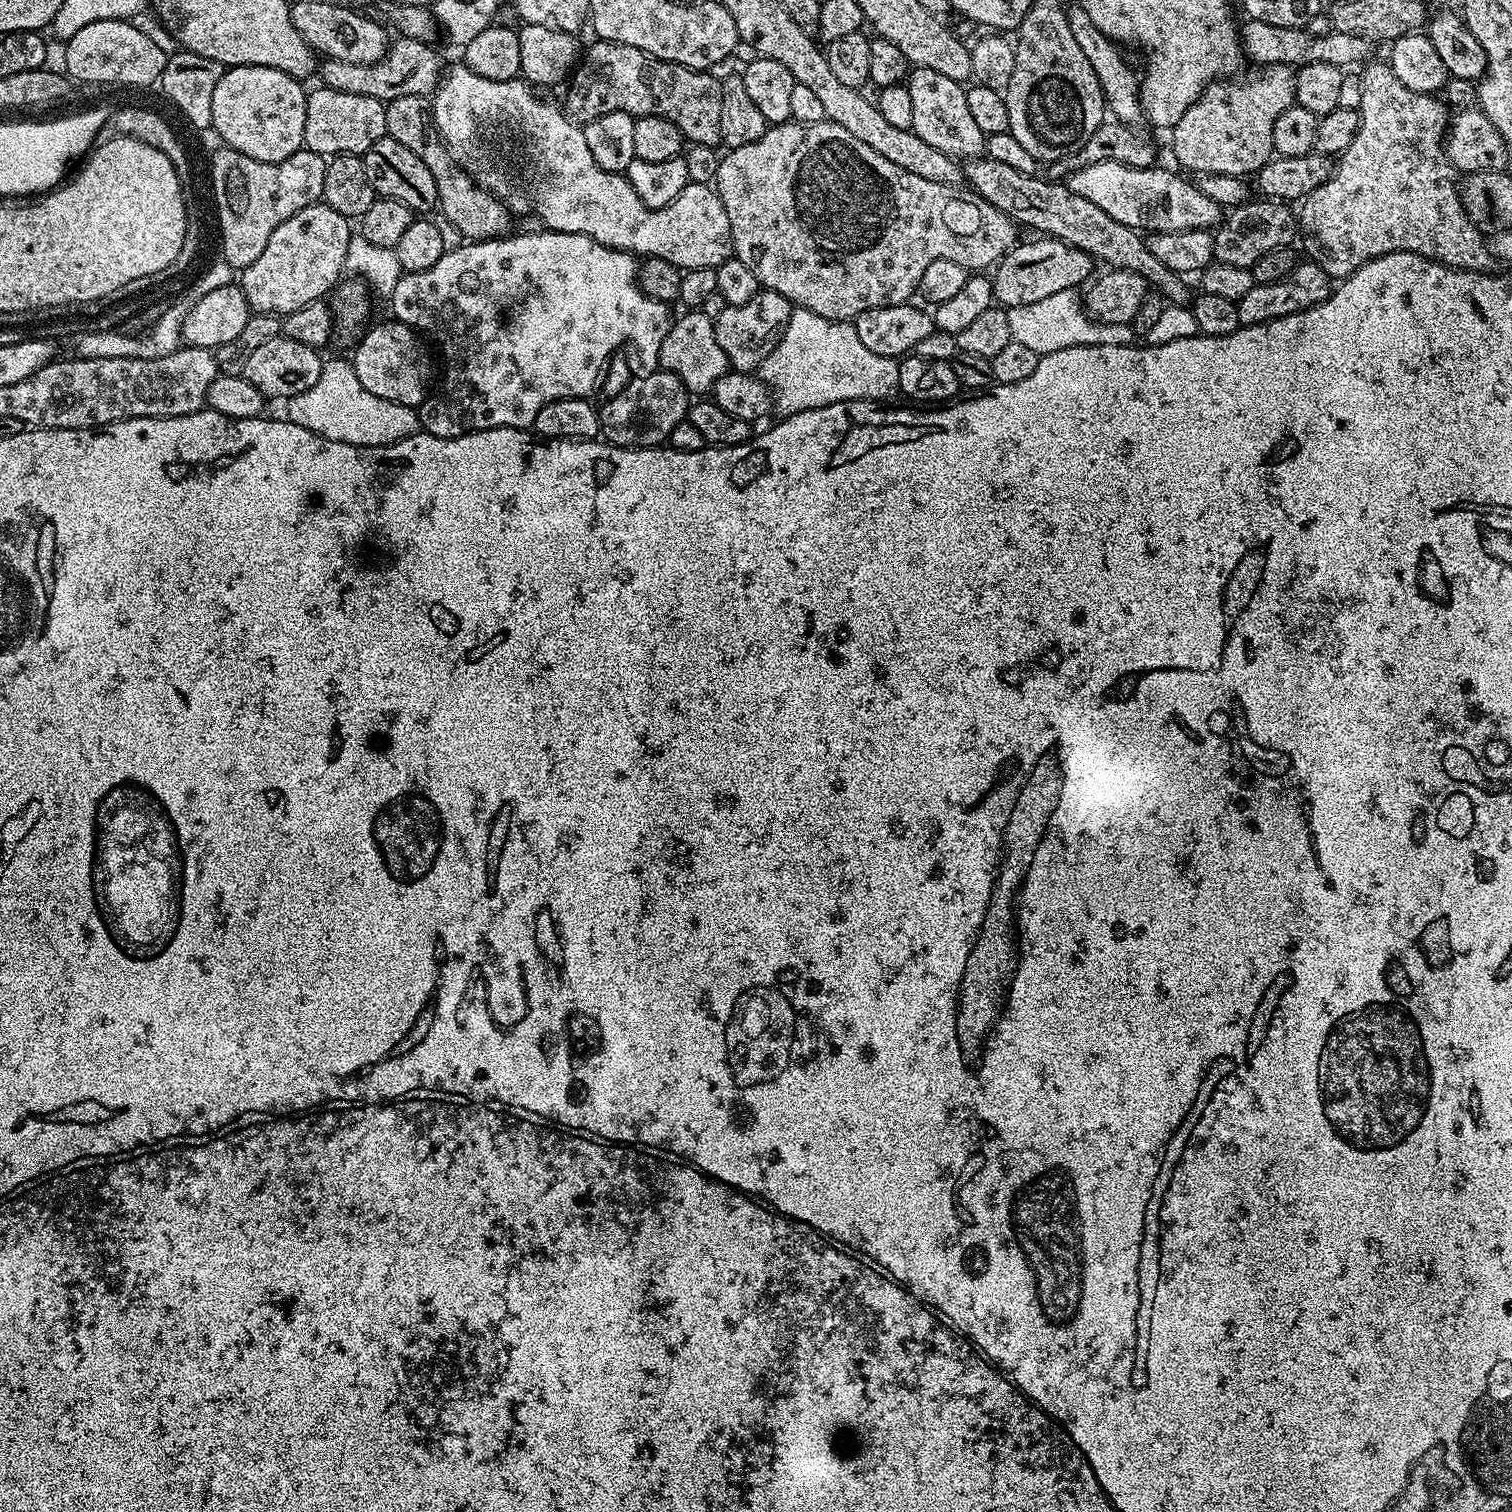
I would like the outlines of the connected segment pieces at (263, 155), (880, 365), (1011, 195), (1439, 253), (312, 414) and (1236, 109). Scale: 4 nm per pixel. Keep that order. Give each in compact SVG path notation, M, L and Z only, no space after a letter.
M238 66L237 68L229 67L222 74L218 86L214 86L214 110L212 111L212 128L221 136L223 143L229 148L238 150L250 158L258 158L258 162L282 162L290 158L290 154L301 151L304 148L304 131L306 130L306 95L305 85L297 80L294 76L287 76L282 70L274 70L266 66Z
M793 307L790 322L774 350L766 354L760 364L758 375L760 381L772 393L775 411L784 416L793 416L802 410L814 410L822 406L830 406L834 402L850 402L851 400L887 401L887 396L896 396L899 363L893 357L874 354L858 338L855 323L842 320L827 320L805 308Z
M973 158L963 165L963 174L967 187L980 196L990 206L1002 210L1017 225L1025 224L1033 228L1033 233L1055 238L1082 250L1092 256L1093 261L1100 260L1109 269L1125 268L1127 272L1138 274L1148 281L1155 291L1161 292L1168 304L1187 305L1188 284L1183 275L1170 266L1163 264L1154 254L1150 254L1147 239L1137 229L1122 226L1114 222L1106 210L1094 206L1090 198L1074 194L1067 183L1055 184L1052 180L1043 180L1040 174L1031 176L1005 166L1003 162L994 162L987 158Z
M1387 62L1371 64L1369 63L1363 69L1365 72L1361 71L1359 73L1360 85L1362 86L1362 102L1358 109L1360 121L1350 146L1346 146L1346 150L1341 152L1335 161L1332 177L1326 182L1322 182L1322 186L1318 186L1318 190L1314 190L1311 194L1304 197L1299 205L1299 208L1301 207L1300 212L1298 208L1298 232L1301 237L1304 235L1304 248L1312 255L1309 256L1311 263L1322 266L1322 270L1326 270L1328 277L1336 282L1344 280L1350 274L1354 274L1366 262L1391 252L1413 252L1419 256L1437 260L1438 263L1444 264L1448 268L1461 268L1467 272L1489 271L1493 267L1491 264L1494 263L1494 257L1489 248L1489 241L1486 239L1485 233L1481 232L1474 222L1470 222L1470 218L1460 201L1458 173L1449 164L1448 156L1444 153L1444 138L1450 119L1449 105L1435 95L1426 92L1415 92L1406 86L1402 86L1402 82L1398 82L1398 78L1392 72L1391 64Z
M351 374L320 376L318 382L310 386L310 390L302 390L302 394L287 397L286 404L287 419L293 420L298 426L322 438L363 448L393 444L421 431L417 409L378 398L378 394L370 394L370 390L366 390L366 386L362 386L362 382L358 382L358 378Z
M1269 64L1261 67L1253 76L1245 80L1241 78L1221 78L1204 87L1204 93L1196 99L1178 118L1178 122L1170 129L1172 136L1172 152L1182 167L1195 174L1234 174L1243 178L1251 177L1259 172L1262 166L1273 159L1272 139L1274 138L1274 122L1282 110L1291 108L1296 95L1296 77L1291 64Z

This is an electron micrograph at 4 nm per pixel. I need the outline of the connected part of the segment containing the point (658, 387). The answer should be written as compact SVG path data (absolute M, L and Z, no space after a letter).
M657 370L649 376L637 376L636 379L628 381L621 392L607 397L603 403L604 405L601 403L598 408L603 439L619 448L626 448L626 440L630 440L632 436L628 432L630 420L642 420L646 414L650 414L656 408L656 420L662 422L658 426L673 431L674 426L681 424L687 417L690 393L682 378L678 378L678 374Z

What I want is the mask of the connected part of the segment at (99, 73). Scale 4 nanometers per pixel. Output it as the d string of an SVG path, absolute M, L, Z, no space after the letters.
M103 20L90 22L90 26L82 26L74 38L70 38L63 45L64 65L63 71L73 81L81 80L84 84L125 84L128 88L144 88L148 80L144 77L144 43L148 36L140 28L135 28L135 23L127 20Z

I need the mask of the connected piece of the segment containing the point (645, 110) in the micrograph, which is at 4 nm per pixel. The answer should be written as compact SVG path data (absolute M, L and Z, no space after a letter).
M596 40L588 49L583 49L582 59L575 65L574 71L571 73L570 79L567 81L568 93L562 99L563 111L571 120L575 120L577 124L583 126L594 122L594 118L602 118L602 114L614 114L615 112L625 112L631 116L661 116L670 122L674 122L674 126L678 126L678 130L682 130L685 141L692 144L701 144L702 146L710 146L716 148L721 143L720 135L722 134L722 83L719 79L712 77L713 73L708 70L699 68L687 68L681 64L674 62L666 62L654 58L650 54L646 54L642 50L638 50L638 46L626 46L625 44L615 44L609 40Z

